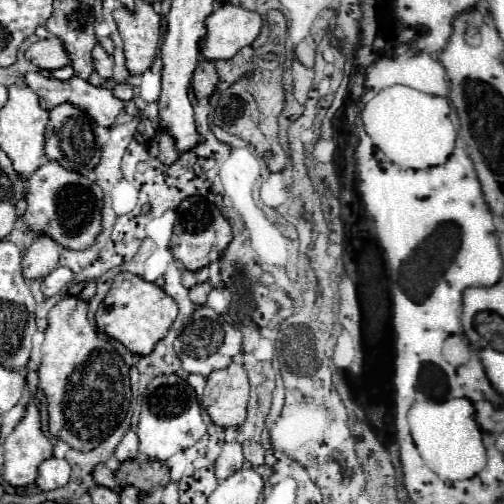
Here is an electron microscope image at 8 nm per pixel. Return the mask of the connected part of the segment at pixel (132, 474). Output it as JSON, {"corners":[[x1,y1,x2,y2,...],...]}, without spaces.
{"corners":[[129,459,119,465,115,479,119,487,133,485,141,493,153,493,169,483,169,467,161,461,137,463,137,459]]}

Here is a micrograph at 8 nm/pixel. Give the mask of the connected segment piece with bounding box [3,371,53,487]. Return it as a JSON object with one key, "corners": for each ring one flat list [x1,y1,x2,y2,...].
{"corners":[[37,371,27,373,27,385,31,391,31,399,27,405,27,411,23,415,23,419,17,423,17,427,13,429,13,433,5,439,5,465,3,465,3,479,13,485,13,487,23,487,29,485,37,479,37,469,39,465,49,459,53,455,53,445,51,441,45,437,45,433,41,431,41,411,39,411,39,399,35,397,37,393,37,385,39,385,39,375]]}

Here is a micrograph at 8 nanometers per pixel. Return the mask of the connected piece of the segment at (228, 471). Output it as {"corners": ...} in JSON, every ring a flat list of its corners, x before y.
{"corners":[[225,443,223,451,215,463,215,475,219,479,227,479,229,475,233,475,235,471,239,471,245,463,243,457,243,449,239,443]]}

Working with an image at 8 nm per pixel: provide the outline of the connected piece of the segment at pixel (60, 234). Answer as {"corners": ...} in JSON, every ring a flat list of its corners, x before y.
{"corners":[[47,159,27,179,27,187,29,187,25,197,27,209,23,219,33,233,45,231,45,235,49,235,61,247,67,249,87,249,93,245,95,237,101,233,101,205,103,205,103,193,97,183,83,177,81,173,61,167,53,159]]}

